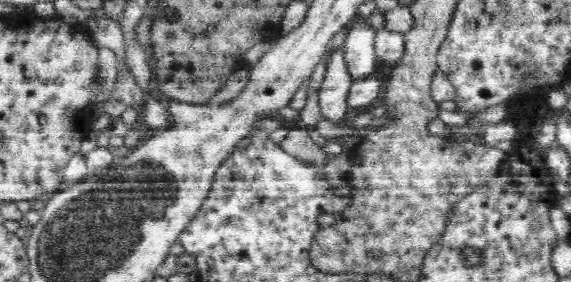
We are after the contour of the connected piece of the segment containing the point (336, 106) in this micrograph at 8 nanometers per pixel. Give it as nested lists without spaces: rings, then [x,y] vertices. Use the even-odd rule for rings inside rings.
[[[335,49],[328,58],[327,75],[324,75],[318,93],[321,115],[323,119],[346,129],[348,126],[341,125],[341,122],[349,109],[347,98],[353,81],[349,78],[349,69],[343,59],[343,49]]]

